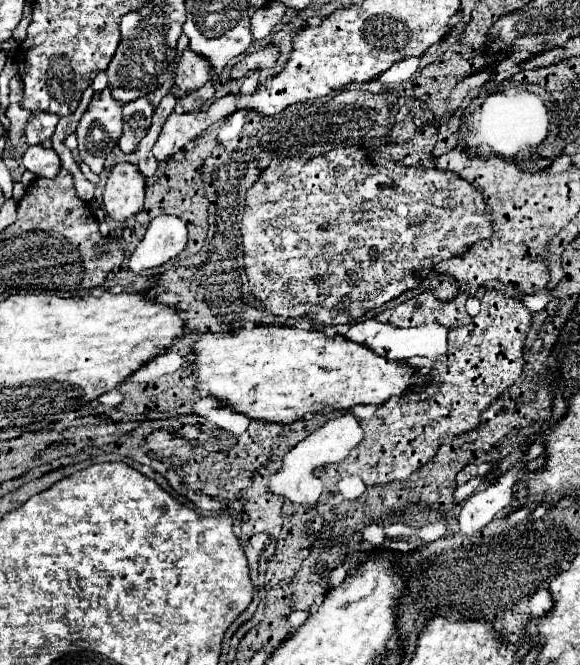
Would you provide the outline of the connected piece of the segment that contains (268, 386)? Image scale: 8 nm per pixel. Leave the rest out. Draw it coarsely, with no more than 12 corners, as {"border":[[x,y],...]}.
{"border":[[206,332],[190,374],[232,412],[290,424],[426,382],[344,336]]}

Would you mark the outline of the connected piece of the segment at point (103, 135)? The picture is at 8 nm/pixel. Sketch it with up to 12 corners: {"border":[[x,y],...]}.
{"border":[[108,86],[76,128],[80,158],[96,174],[102,148],[122,136],[122,102]]}

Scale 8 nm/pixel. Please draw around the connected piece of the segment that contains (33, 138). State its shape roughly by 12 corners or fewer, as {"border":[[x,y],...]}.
{"border":[[36,112],[26,126],[28,144],[42,144],[54,134],[58,116]]}

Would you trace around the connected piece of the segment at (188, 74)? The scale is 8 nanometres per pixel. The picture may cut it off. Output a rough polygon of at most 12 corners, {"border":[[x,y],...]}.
{"border":[[186,48],[176,70],[178,90],[204,86],[214,76],[204,56]]}

